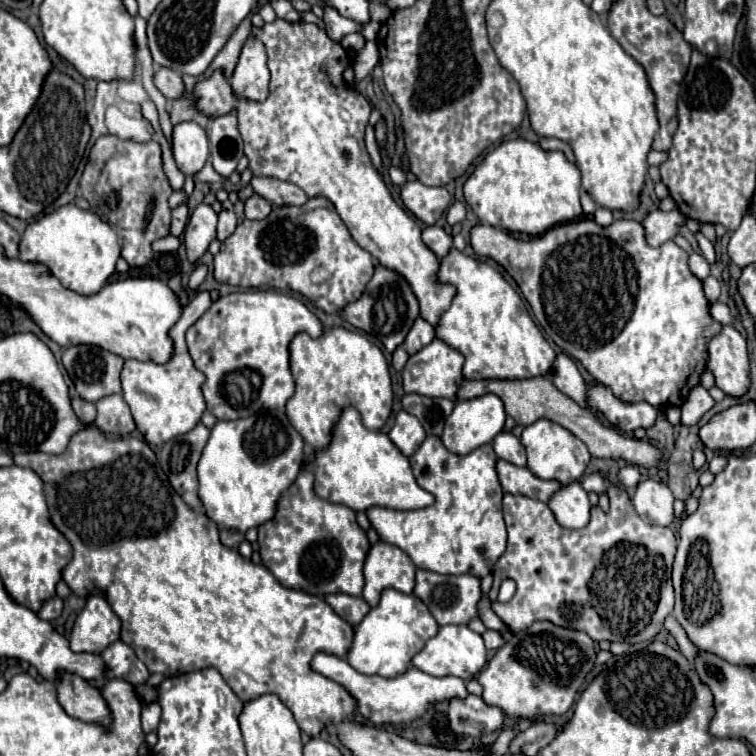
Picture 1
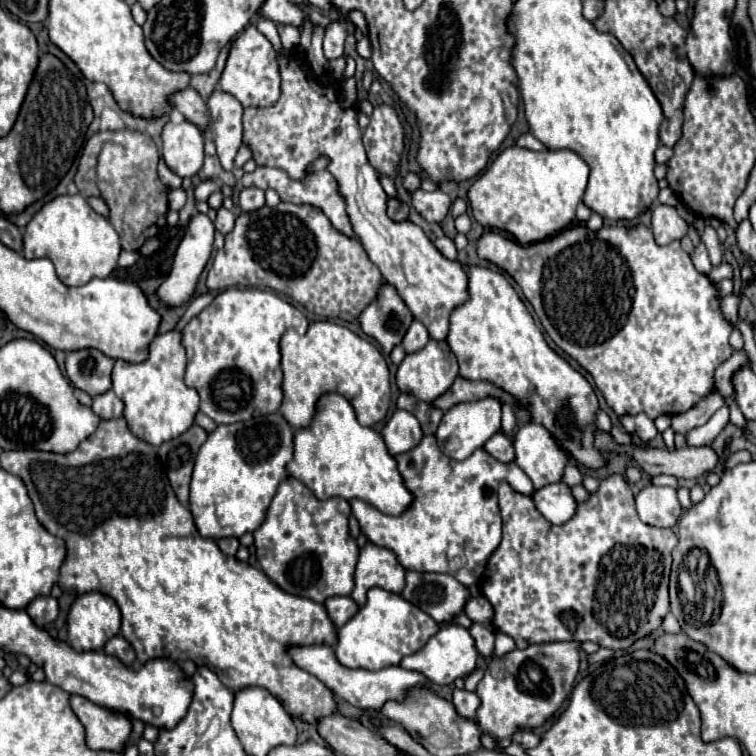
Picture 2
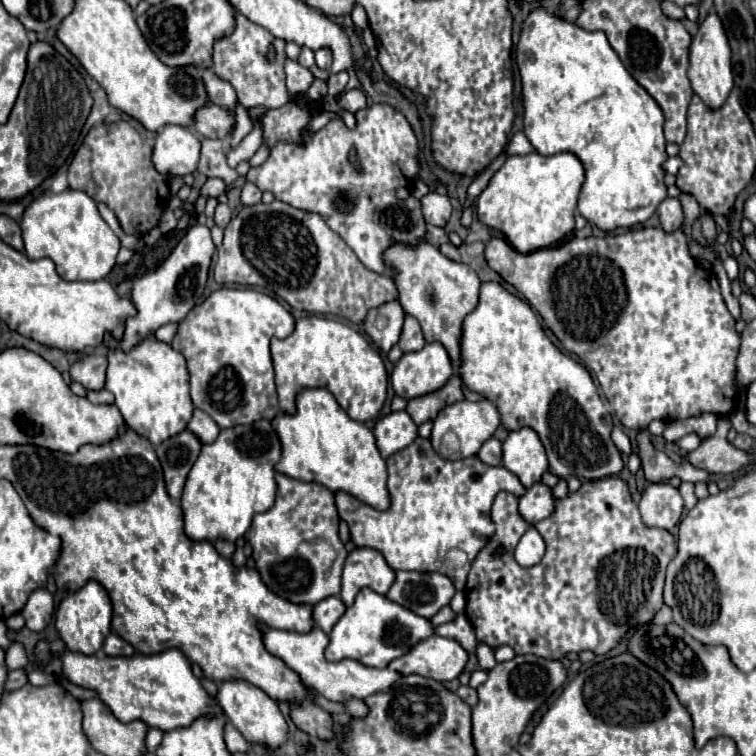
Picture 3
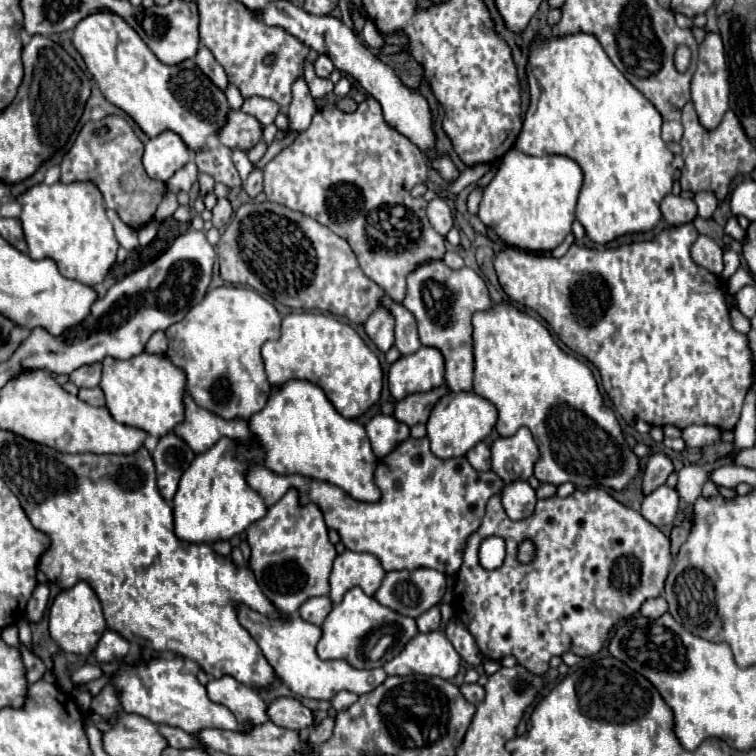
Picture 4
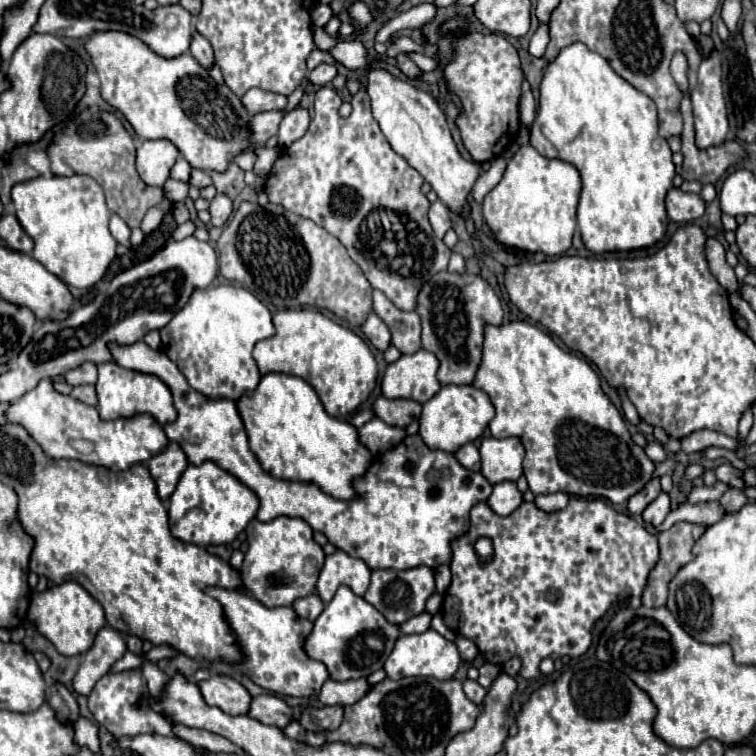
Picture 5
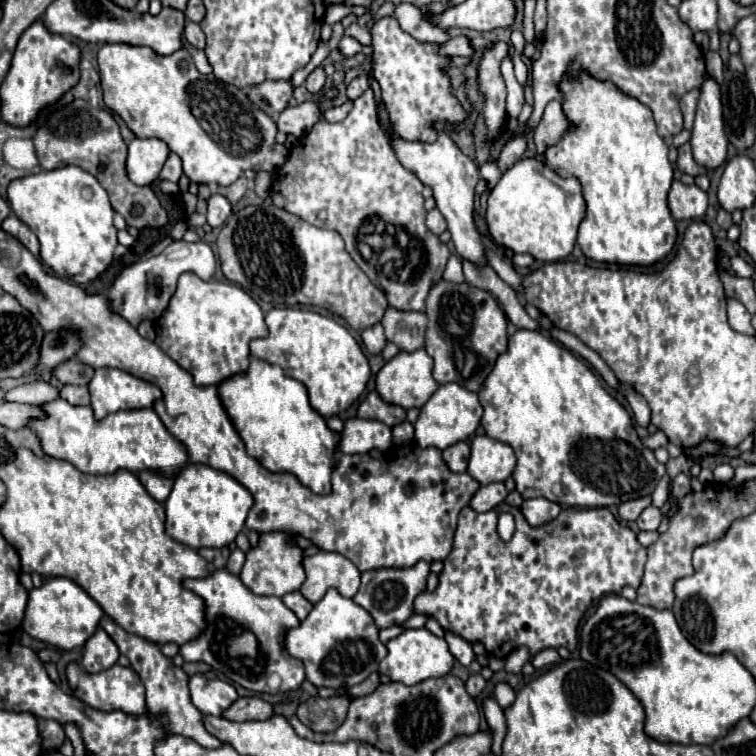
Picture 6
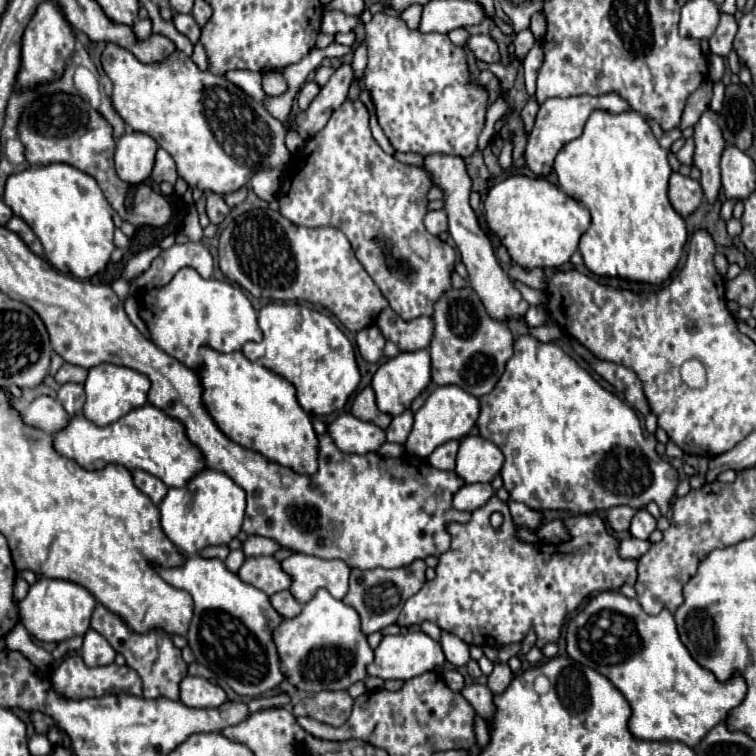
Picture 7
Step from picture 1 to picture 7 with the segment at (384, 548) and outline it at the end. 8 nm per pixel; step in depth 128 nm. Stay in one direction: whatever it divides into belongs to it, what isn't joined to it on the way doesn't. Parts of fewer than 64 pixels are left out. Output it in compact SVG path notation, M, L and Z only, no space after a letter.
M294 554L282 560L282 568L292 576L292 596L306 604L318 588L326 588L342 600L350 586L350 566L344 560L324 560L308 554Z

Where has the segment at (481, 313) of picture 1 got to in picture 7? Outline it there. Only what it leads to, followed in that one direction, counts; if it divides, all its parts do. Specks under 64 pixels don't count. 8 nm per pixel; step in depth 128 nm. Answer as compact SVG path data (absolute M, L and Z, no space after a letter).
M524 334L514 342L514 356L508 360L508 364L504 368L504 374L500 376L498 384L494 386L494 390L490 394L480 398L480 418L478 418L476 426L478 426L482 438L492 440L504 452L506 462L504 462L504 468L502 468L502 480L504 480L504 488L510 492L510 498L516 500L516 502L524 502L524 504L528 504L530 508L536 508L536 510L568 510L568 512L574 512L574 514L590 514L590 512L606 512L608 508L620 506L620 504L628 504L628 506L640 510L650 500L656 500L662 514L666 514L670 498L674 496L674 490L678 486L678 472L658 456L656 440L644 438L636 412L628 404L624 404L618 396L604 390L590 376L590 372L586 368L582 368L572 356L568 356L558 344L540 342L530 334Z

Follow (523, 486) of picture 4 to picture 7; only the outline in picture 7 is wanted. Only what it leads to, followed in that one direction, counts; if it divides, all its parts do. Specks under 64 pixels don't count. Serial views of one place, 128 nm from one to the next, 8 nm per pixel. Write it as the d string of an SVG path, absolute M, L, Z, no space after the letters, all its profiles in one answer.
M464 484L460 492L454 496L454 508L464 512L474 512L476 508L482 508L490 498L494 496L492 484Z

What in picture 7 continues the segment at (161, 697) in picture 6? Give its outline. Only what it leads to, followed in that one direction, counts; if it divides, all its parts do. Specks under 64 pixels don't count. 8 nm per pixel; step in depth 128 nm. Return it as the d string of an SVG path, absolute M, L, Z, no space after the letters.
M102 604L96 606L90 626L96 632L100 632L110 642L110 646L126 658L126 664L130 668L134 668L138 672L138 676L142 678L142 684L144 684L144 698L164 696L168 700L176 700L176 702L180 700L180 682L186 676L188 664L182 660L180 650L172 644L172 640L166 632L152 630L148 634L136 634L124 624L122 618L118 618L110 610L106 610Z

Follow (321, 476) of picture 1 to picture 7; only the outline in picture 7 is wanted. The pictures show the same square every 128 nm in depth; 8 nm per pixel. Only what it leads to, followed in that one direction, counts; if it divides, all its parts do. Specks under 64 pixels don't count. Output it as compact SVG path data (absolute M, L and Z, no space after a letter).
M202 348L204 368L198 372L204 386L204 406L218 428L246 450L262 454L266 460L288 466L298 474L318 472L318 436L310 416L296 398L296 388L280 374L250 362L242 352L212 352Z

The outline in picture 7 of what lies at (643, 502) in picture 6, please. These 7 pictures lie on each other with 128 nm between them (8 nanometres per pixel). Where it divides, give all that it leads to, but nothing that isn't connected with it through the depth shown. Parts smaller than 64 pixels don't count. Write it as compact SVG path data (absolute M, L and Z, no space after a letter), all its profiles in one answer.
M616 506L616 508L610 508L608 510L608 516L606 516L606 522L612 530L616 532L622 532L622 530L628 530L630 528L630 522L632 522L632 516L636 514L636 510L632 506Z

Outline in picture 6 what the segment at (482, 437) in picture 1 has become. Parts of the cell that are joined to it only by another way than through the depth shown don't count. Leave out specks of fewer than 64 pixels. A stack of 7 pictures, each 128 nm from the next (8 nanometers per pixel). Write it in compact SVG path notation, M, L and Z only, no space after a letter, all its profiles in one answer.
M454 382L442 384L430 396L430 400L420 408L420 416L414 424L414 428L416 428L414 440L420 448L434 446L434 448L446 450L448 446L452 446L456 442L470 440L470 436L476 432L476 428L480 424L480 418L482 418L482 404L480 404L476 392L470 392Z

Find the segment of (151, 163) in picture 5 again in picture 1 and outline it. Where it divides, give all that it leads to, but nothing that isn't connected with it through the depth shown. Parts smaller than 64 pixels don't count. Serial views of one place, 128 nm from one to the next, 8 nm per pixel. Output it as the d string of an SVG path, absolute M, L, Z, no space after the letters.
M182 122L178 126L174 126L174 160L178 164L178 168L192 176L196 172L200 172L210 156L208 150L208 134L202 126L198 126L196 122Z

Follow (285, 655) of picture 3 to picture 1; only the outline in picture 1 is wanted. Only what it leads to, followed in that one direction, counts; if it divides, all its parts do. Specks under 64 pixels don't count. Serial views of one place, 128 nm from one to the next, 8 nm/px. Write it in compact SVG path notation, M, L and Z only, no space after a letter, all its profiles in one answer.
M318 652L312 660L312 670L316 670L318 674L342 684L358 700L360 716L366 718L368 722L372 722L374 726L414 722L414 720L422 718L438 702L452 700L452 698L464 700L468 696L464 680L460 680L456 676L442 676L442 678L430 676L426 672L420 672L414 666L410 666L408 672L404 672L404 676L396 676L396 678L388 680L388 678L382 678L382 676L360 674L344 658Z

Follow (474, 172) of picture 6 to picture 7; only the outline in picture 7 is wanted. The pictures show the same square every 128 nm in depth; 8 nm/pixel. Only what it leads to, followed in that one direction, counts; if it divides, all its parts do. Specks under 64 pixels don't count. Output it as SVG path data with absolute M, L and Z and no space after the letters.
M430 154L424 156L424 170L430 174L432 182L436 182L436 186L442 190L446 202L444 202L444 212L448 216L448 232L454 238L462 262L468 268L468 274L472 278L472 288L476 290L476 294L480 296L480 300L484 302L488 314L496 320L506 320L506 318L524 318L526 310L528 310L528 302L522 298L522 294L514 288L512 280L508 278L508 274L500 268L492 244L488 240L488 236L484 234L484 230L480 230L476 214L470 206L470 190L472 190L472 178L468 174L468 166L464 162L464 158L460 156L448 156L448 154Z

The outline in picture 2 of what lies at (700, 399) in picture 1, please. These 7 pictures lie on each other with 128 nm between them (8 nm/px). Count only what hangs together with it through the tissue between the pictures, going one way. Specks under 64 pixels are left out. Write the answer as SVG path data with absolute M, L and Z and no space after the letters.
M714 390L708 396L704 396L698 404L694 404L690 410L682 412L682 414L674 414L672 416L672 428L676 432L688 434L692 428L698 428L702 424L708 422L708 418L724 404L724 398Z

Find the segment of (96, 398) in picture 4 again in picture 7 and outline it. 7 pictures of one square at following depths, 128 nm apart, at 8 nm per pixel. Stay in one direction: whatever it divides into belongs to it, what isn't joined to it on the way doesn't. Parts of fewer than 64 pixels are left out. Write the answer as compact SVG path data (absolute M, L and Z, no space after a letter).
M62 384L58 390L58 400L64 406L64 410L72 414L80 414L84 408L84 386L82 384Z

